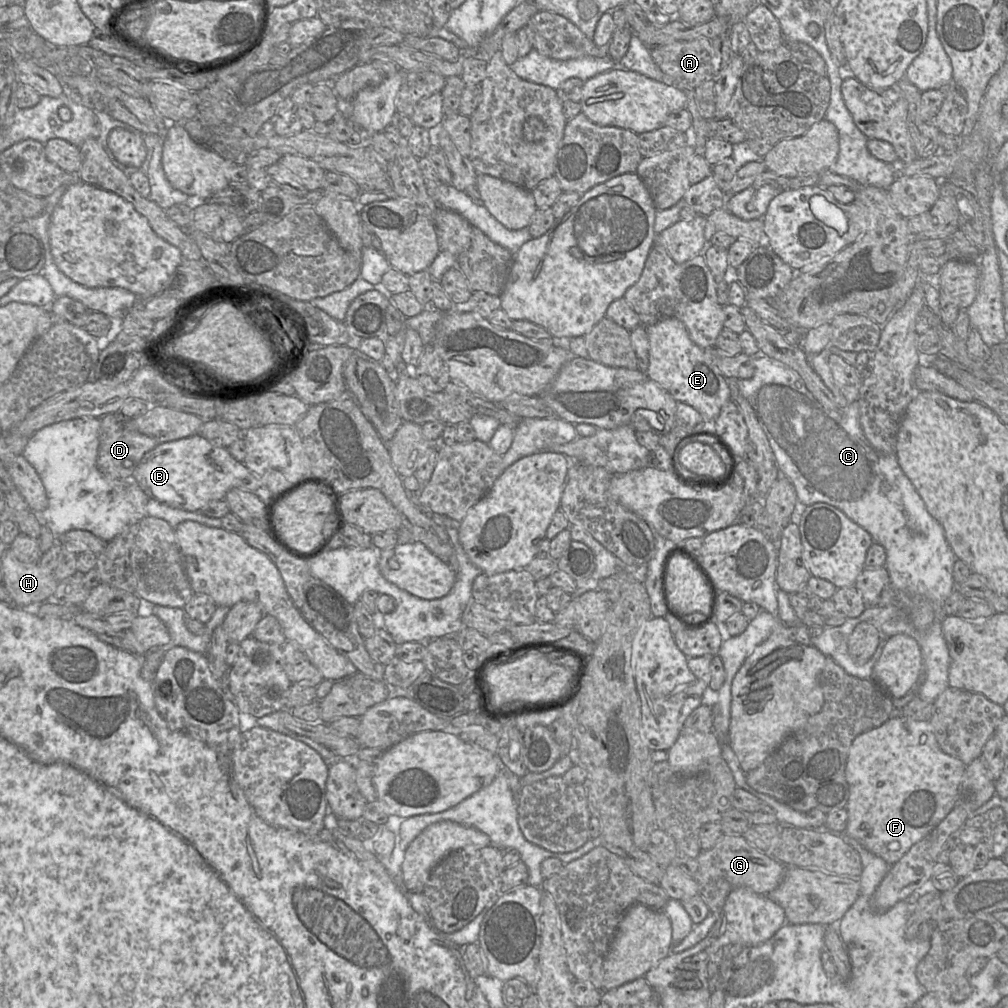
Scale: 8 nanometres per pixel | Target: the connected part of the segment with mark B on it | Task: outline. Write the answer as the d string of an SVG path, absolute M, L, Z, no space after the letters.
M200 434L158 444L142 457L132 478L149 497L187 511L201 511L210 502L225 499L226 493L233 488L256 492L263 487L262 482L234 459L227 448L213 445Z

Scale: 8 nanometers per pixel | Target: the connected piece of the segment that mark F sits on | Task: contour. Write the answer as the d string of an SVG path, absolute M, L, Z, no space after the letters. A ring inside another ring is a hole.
M893 714L881 726L858 735L850 747L845 768L849 786L845 808L848 812L846 835L889 865L895 864L956 805L964 770L965 765L961 760L940 749L929 722Z

